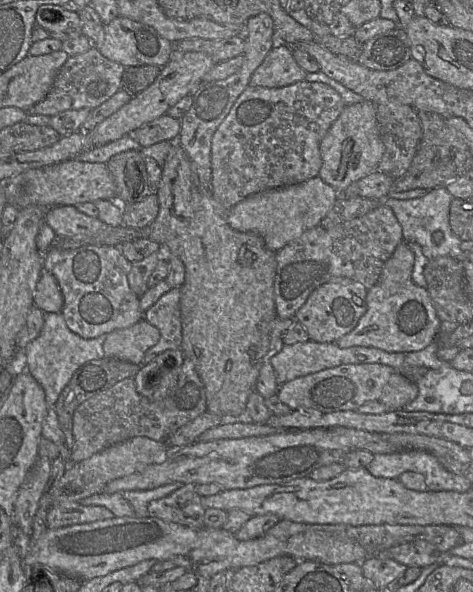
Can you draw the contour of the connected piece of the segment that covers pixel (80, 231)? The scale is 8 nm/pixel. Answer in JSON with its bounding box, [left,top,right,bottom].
[44,205,108,238]

